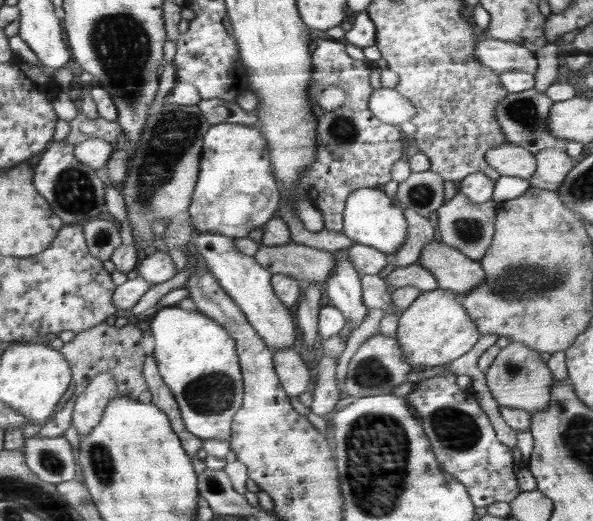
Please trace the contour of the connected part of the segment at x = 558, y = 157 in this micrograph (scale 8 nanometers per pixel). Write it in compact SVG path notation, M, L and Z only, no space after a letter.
M559 147L547 148L535 154L537 172L528 178L529 184L545 190L557 191L561 182L566 180L571 168L577 164L576 159L569 158Z

